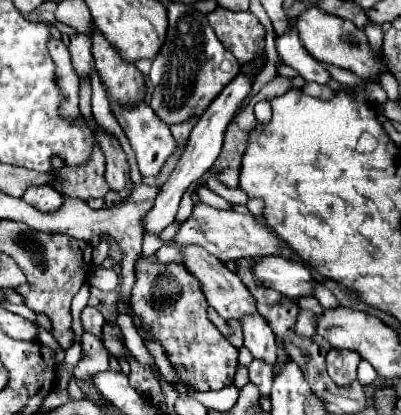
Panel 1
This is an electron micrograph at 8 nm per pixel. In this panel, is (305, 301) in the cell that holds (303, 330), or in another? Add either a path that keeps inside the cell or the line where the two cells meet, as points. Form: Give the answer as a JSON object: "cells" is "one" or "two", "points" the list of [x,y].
{"cells":"two","points":[[299,309],[308,309],[317,315]]}

